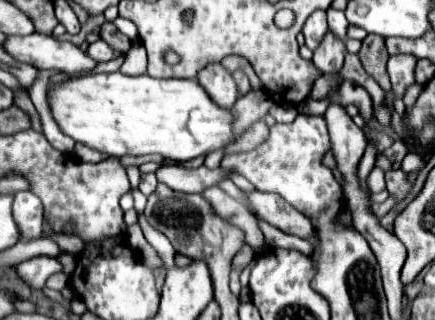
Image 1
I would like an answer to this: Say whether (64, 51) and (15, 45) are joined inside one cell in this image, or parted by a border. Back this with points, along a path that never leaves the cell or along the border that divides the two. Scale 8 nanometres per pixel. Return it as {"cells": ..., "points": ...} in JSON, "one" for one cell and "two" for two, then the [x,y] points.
{"cells":"one","points":[[40,51]]}

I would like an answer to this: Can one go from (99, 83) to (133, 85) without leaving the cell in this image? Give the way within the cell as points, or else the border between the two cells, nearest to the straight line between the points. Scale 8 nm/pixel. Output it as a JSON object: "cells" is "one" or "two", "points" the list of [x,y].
{"cells":"one","points":[[101,90]]}

